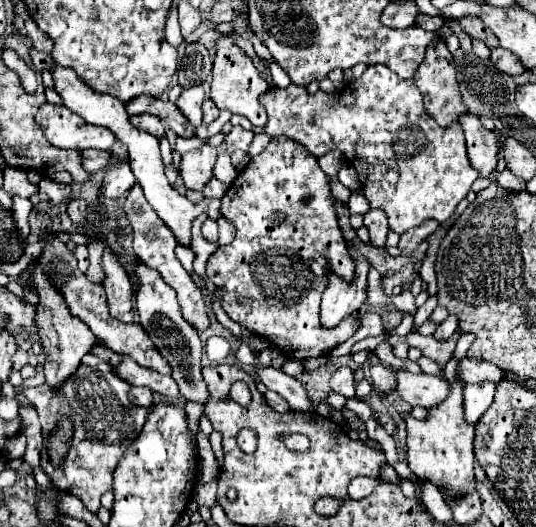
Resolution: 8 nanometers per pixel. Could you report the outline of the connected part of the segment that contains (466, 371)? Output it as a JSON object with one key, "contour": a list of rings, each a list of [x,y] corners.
{"contour":[[[462,359],[460,361],[460,371],[458,371],[458,377],[464,381],[464,383],[500,383],[506,373],[502,369],[498,369],[494,363],[490,361],[478,361],[478,359]]]}

